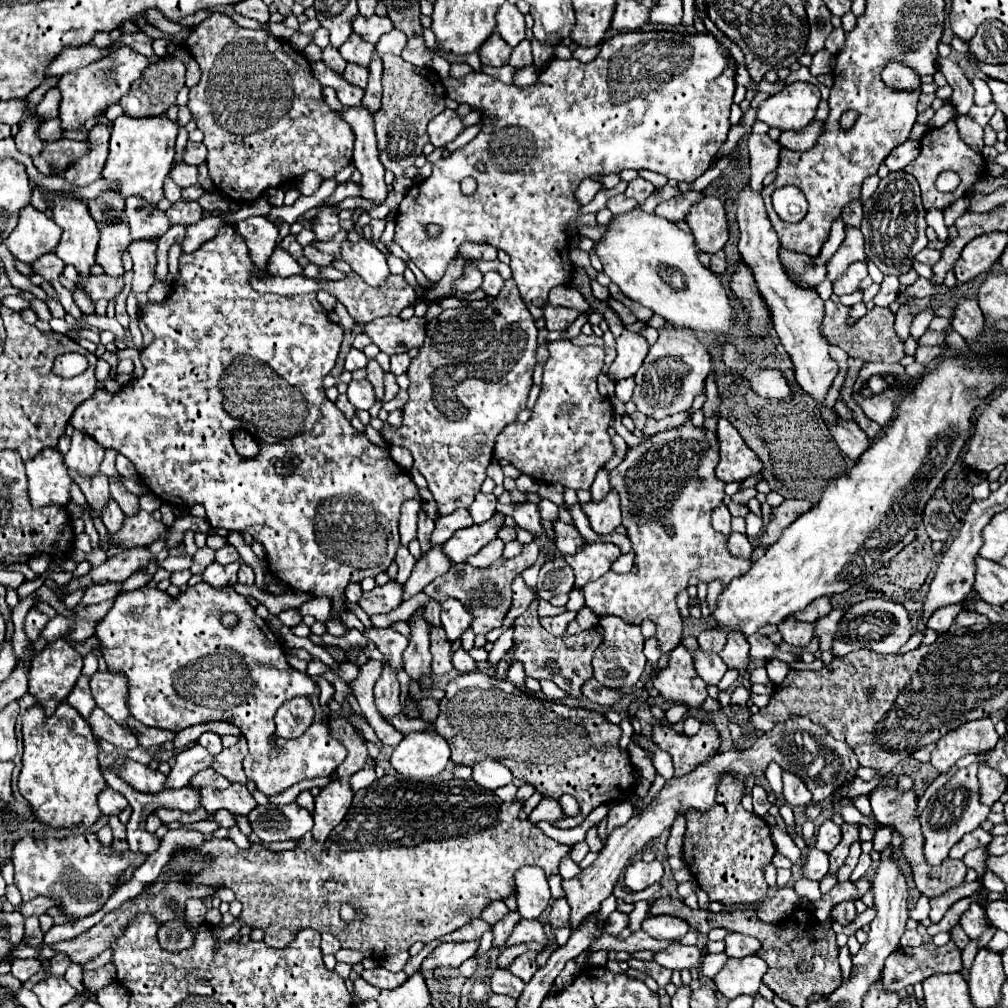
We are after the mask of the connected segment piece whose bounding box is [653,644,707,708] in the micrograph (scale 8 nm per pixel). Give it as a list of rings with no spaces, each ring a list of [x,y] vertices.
[[[681,644],[669,656],[669,666],[659,672],[653,686],[667,702],[681,702],[697,708],[707,700],[707,684],[695,672],[693,658]]]

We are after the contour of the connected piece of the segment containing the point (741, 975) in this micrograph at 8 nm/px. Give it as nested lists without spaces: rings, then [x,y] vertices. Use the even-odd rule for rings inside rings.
[[[745,956],[745,958],[729,958],[721,972],[713,978],[717,992],[725,998],[737,998],[741,994],[755,996],[759,986],[763,984],[761,978],[767,972],[765,960],[759,956]]]

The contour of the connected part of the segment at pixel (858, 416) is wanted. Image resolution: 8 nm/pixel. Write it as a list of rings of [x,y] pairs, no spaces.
[[[827,300],[825,302],[825,320],[821,324],[821,330],[825,332],[825,338],[829,340],[831,346],[839,346],[847,352],[849,360],[849,368],[847,368],[847,376],[845,376],[845,382],[843,382],[843,388],[839,390],[839,396],[843,400],[843,404],[851,410],[853,414],[853,420],[857,422],[857,426],[867,432],[867,436],[871,440],[877,438],[877,434],[881,432],[881,426],[873,420],[869,420],[867,416],[863,416],[861,408],[857,408],[857,404],[853,404],[851,400],[851,392],[853,392],[853,384],[857,380],[857,374],[861,370],[861,366],[865,362],[899,362],[905,354],[903,354],[903,342],[897,338],[895,330],[893,330],[893,322],[895,322],[895,314],[889,310],[889,308],[879,308],[875,306],[871,312],[867,312],[855,326],[847,326],[847,318],[849,318],[849,308],[839,304],[839,302],[831,302]]]

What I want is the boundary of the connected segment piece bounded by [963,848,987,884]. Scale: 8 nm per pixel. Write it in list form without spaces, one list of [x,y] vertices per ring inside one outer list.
[[[977,848],[973,852],[967,852],[963,862],[967,868],[973,868],[977,872],[977,882],[981,884],[983,882],[983,874],[987,872],[985,868],[985,860],[987,860],[987,848]]]

